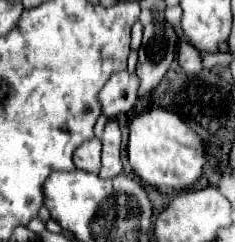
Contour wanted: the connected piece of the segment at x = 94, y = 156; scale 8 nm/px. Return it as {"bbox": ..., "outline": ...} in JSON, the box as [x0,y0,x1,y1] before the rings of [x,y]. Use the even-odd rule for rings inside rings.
{"bbox":[73,138,101,174],"outline":[[[91,138],[91,140],[83,142],[73,154],[73,164],[79,170],[99,174],[99,170],[101,170],[101,140]]]}

